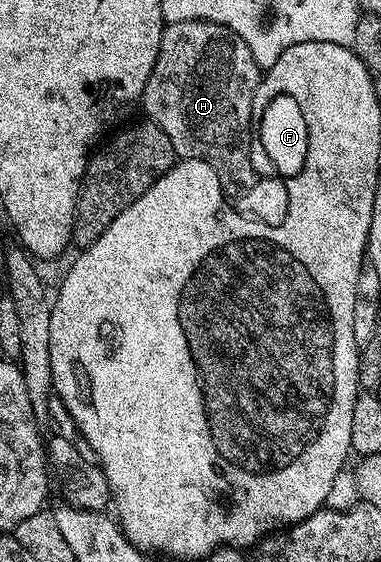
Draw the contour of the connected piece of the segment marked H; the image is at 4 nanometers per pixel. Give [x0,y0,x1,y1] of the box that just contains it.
[141,20,261,204]

